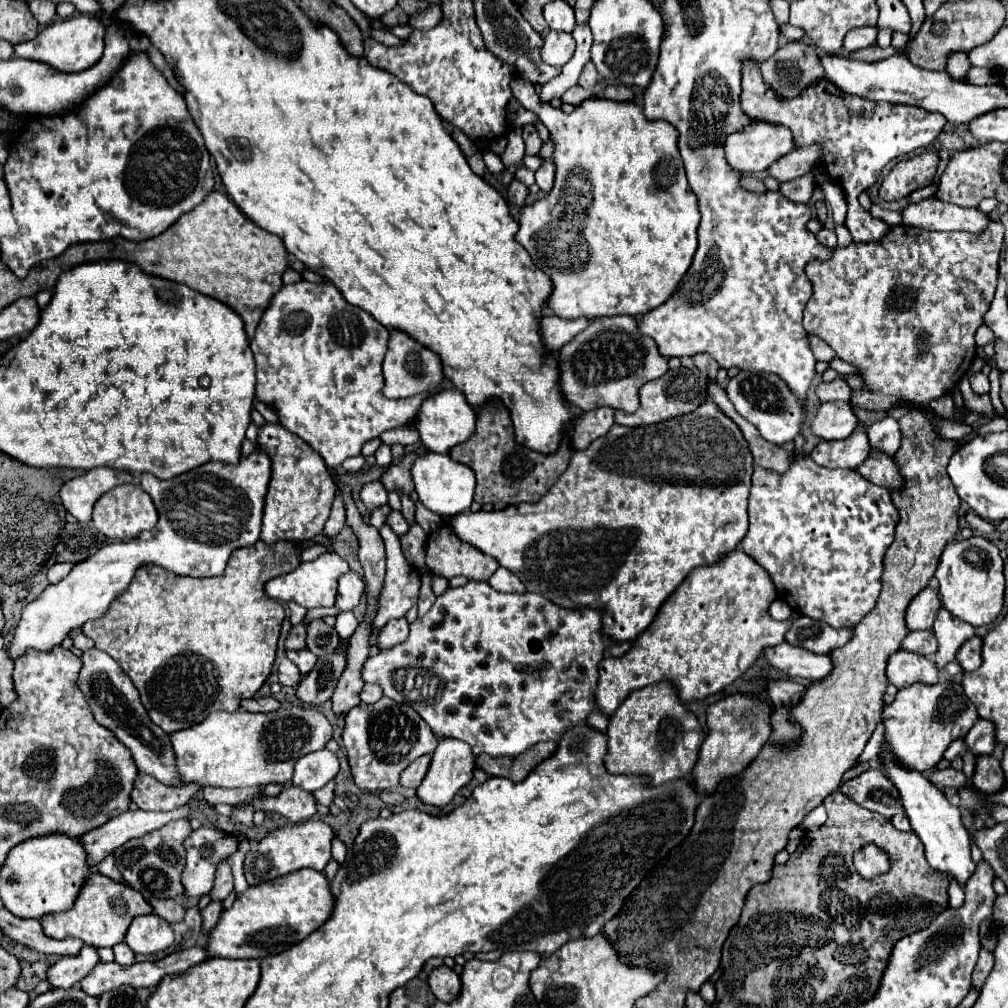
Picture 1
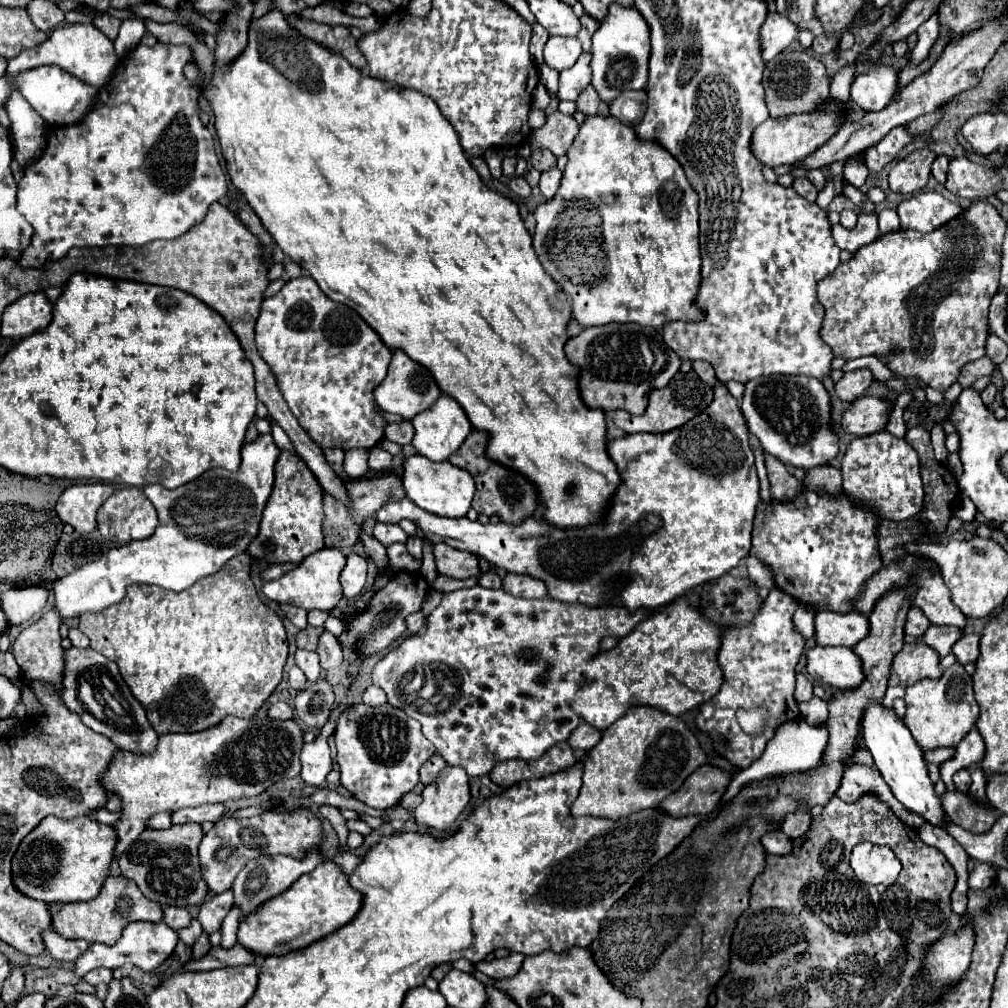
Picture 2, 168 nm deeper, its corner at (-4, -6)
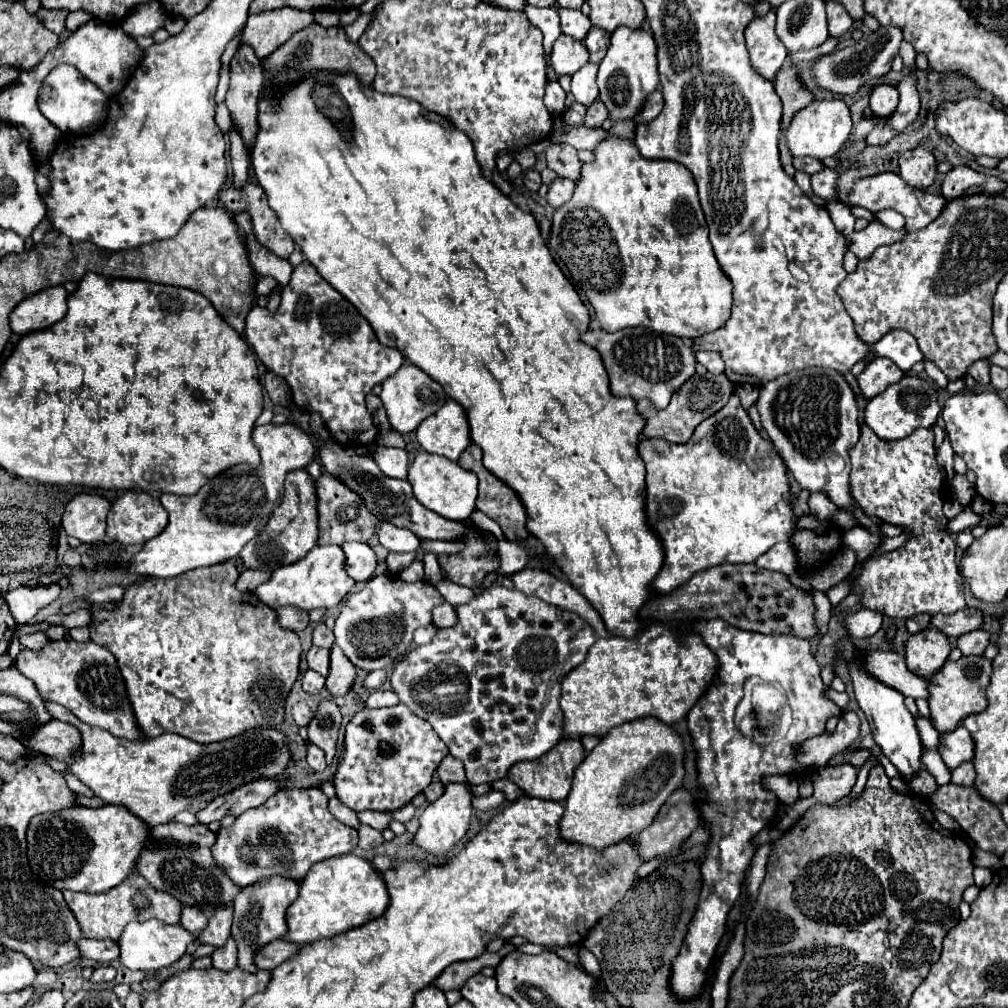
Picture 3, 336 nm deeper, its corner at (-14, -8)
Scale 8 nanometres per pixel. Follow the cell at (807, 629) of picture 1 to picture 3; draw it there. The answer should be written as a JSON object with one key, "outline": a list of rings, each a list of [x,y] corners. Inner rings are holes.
{"outline":[[[861,609],[857,613],[847,615],[847,619],[845,619],[847,633],[853,639],[865,639],[865,637],[875,635],[881,629],[881,623],[883,623],[883,615],[871,611],[871,609]]]}

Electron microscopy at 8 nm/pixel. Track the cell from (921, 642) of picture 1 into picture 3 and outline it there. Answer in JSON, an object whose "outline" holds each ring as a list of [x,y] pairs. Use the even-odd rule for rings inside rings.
{"outline":[[[965,607],[963,611],[953,613],[953,615],[937,613],[935,617],[931,617],[931,625],[937,627],[939,631],[943,631],[949,639],[957,639],[963,633],[979,629],[983,625],[983,613],[979,609],[971,609],[971,607]]]}

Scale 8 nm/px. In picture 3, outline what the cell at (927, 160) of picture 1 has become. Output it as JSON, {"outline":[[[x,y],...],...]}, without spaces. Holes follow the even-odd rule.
{"outline":[[[921,147],[899,155],[899,175],[915,189],[927,189],[933,185],[937,173],[935,167],[935,157]]]}

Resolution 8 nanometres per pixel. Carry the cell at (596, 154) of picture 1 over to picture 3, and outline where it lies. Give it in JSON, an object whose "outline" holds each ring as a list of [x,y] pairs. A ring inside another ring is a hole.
{"outline":[[[609,137],[595,147],[595,161],[583,165],[583,173],[581,173],[581,179],[575,187],[573,197],[565,205],[555,209],[549,249],[557,261],[557,265],[565,273],[565,277],[571,279],[575,289],[579,289],[587,295],[587,299],[589,299],[591,307],[595,309],[595,315],[597,315],[597,319],[605,331],[619,331],[623,327],[647,327],[647,329],[653,329],[657,333],[671,333],[675,337],[697,339],[705,333],[711,333],[711,331],[717,331],[719,327],[723,327],[731,315],[731,303],[733,303],[731,289],[733,287],[731,287],[729,277],[723,273],[723,269],[719,269],[715,253],[711,249],[707,223],[705,223],[705,217],[703,217],[703,211],[699,205],[697,185],[695,185],[691,173],[675,161],[651,161],[651,159],[641,157],[639,149],[629,139]]]}

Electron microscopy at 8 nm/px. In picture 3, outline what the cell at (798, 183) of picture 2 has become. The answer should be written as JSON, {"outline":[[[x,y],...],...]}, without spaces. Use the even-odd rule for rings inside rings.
{"outline":[[[825,167],[823,171],[811,175],[811,187],[817,197],[821,197],[825,201],[833,201],[833,199],[839,199],[837,179],[839,179],[839,171]]]}

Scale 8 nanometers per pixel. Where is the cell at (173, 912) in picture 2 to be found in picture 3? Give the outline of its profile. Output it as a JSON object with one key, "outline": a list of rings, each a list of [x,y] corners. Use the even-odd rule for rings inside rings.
{"outline":[[[185,907],[181,913],[181,927],[185,927],[189,933],[197,935],[201,929],[207,927],[207,917],[195,907]]]}

